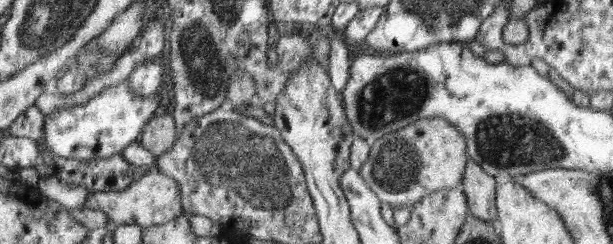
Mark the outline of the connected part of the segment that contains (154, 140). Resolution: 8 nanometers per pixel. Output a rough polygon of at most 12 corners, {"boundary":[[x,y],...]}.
{"boundary":[[163,115],[145,125],[141,145],[161,157],[176,142],[177,124]]}

